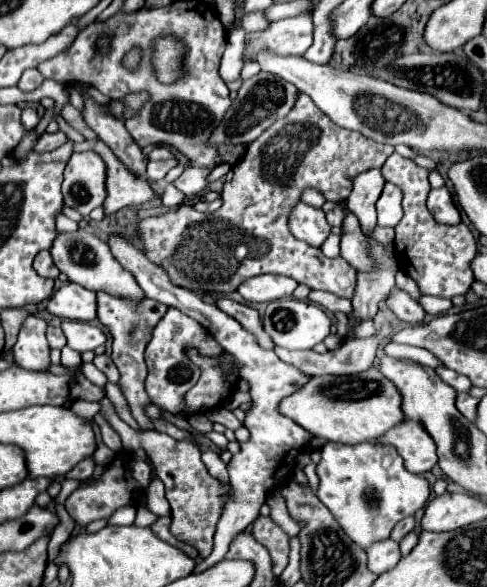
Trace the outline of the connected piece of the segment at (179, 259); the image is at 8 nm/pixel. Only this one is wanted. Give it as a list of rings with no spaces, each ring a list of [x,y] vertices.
[[[301,93],[297,99],[297,105],[285,115],[281,121],[275,121],[261,137],[257,137],[253,143],[249,143],[243,159],[233,167],[233,179],[225,183],[223,187],[223,205],[215,213],[197,213],[193,207],[181,205],[175,211],[169,211],[165,215],[147,217],[139,221],[137,225],[137,237],[141,241],[141,251],[151,263],[157,263],[169,273],[169,279],[173,285],[179,285],[183,289],[191,289],[197,295],[203,293],[217,293],[227,295],[235,291],[243,281],[263,275],[263,273],[277,273],[295,279],[301,285],[307,285],[309,289],[321,289],[329,291],[337,297],[351,299],[353,297],[353,285],[355,285],[355,269],[343,259],[335,257],[329,259],[321,253],[321,249],[293,239],[287,227],[287,215],[289,209],[299,201],[299,195],[305,187],[319,189],[327,201],[343,201],[351,193],[351,181],[357,173],[381,167],[387,157],[395,149],[391,145],[375,143],[367,137],[363,137],[357,131],[341,129],[317,105],[313,105],[311,97]]]

